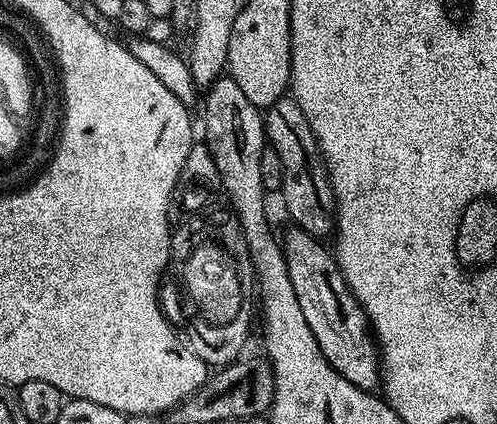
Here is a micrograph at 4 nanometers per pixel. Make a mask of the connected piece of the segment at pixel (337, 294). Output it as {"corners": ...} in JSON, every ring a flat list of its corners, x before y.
{"corners":[[291,227,287,234,282,234,281,244,293,292,297,294,297,303,301,303,309,331,313,331,313,339,317,339,317,347,321,347,321,355,325,355,327,362,358,389,374,390,381,381,379,351,369,332,367,312,351,294,332,250,328,246,326,249,320,238,298,227]]}

